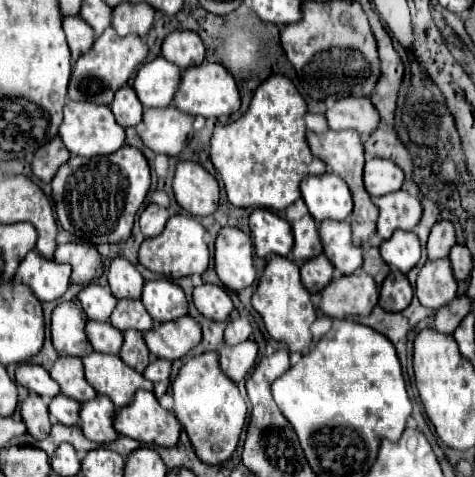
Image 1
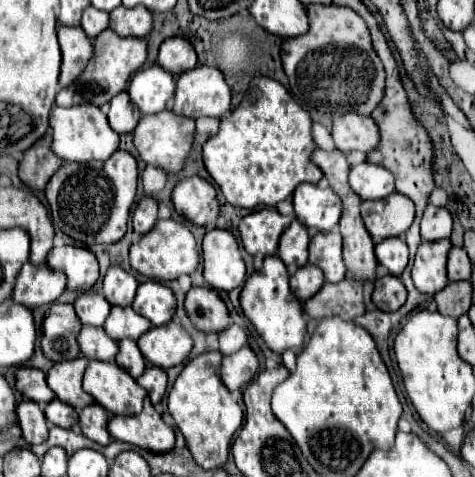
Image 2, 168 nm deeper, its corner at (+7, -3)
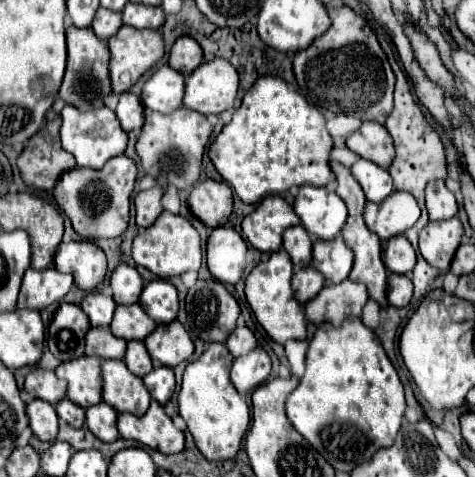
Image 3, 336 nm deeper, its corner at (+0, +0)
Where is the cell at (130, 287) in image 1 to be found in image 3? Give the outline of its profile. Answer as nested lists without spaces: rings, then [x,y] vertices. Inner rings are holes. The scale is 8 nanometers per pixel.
[[[121,263],[111,275],[111,289],[113,289],[113,299],[119,305],[131,305],[137,303],[143,291],[143,279],[135,267]]]

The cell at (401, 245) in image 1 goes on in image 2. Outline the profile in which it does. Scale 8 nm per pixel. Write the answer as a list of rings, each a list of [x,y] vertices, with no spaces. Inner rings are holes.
[[[386,238],[376,244],[376,258],[392,276],[400,276],[408,266],[408,246],[404,238]]]

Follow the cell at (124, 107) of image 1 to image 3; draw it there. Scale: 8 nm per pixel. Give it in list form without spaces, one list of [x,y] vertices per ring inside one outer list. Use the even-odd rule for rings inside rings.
[[[123,93],[119,97],[119,105],[117,105],[115,113],[125,131],[137,131],[143,127],[145,109],[143,109],[139,97],[135,97],[133,93]]]

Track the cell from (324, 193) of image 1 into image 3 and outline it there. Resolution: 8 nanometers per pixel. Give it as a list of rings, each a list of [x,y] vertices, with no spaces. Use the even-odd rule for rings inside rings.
[[[303,185],[293,203],[301,225],[317,239],[333,239],[345,225],[347,207],[337,193],[325,187]]]

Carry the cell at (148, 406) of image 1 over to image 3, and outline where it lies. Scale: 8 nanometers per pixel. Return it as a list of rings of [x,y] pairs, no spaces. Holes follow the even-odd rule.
[[[155,399],[151,401],[147,413],[141,417],[131,413],[119,413],[117,429],[123,439],[139,441],[161,453],[171,455],[183,451],[183,433],[173,425],[171,417]]]

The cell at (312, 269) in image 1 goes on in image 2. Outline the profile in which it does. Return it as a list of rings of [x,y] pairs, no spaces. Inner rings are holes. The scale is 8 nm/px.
[[[312,264],[302,266],[290,278],[290,288],[300,302],[306,302],[308,298],[312,298],[312,294],[316,294],[316,290],[320,290],[322,284],[324,284],[324,274],[318,266],[312,266]]]

